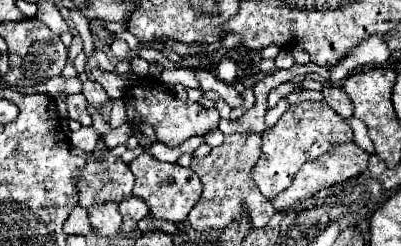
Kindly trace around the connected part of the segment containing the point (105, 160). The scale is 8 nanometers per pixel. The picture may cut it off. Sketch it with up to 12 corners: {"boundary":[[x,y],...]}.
{"boundary":[[106,148],[72,176],[90,208],[132,196],[130,166]]}

